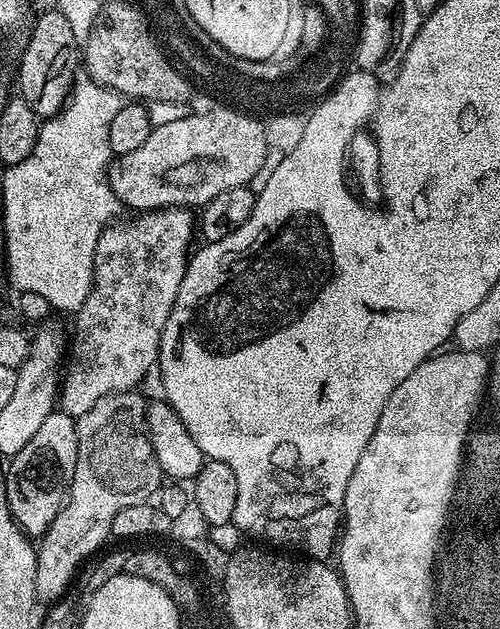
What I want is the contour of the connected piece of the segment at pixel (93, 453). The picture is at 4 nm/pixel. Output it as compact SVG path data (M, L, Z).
M136 390L123 391L119 395L100 399L96 408L87 416L89 439L78 438L75 473L69 482L65 506L57 514L55 521L47 529L47 533L40 536L39 539L37 572L35 573L38 600L56 601L62 598L78 574L77 566L88 555L96 556L102 550L100 547L104 545L105 538L107 540L110 538L111 521L115 521L115 513L127 509L127 505L149 503L162 486L163 472L156 459L153 458L153 442L149 439L149 433L145 426L147 400L137 394Z

